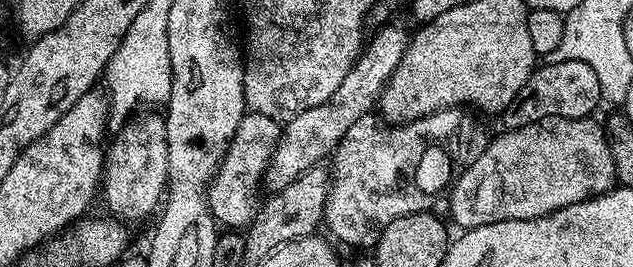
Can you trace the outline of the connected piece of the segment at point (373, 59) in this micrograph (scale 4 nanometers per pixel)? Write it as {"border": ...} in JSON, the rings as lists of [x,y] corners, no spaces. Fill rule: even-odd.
{"border":[[[383,25],[371,42],[369,39],[348,76],[344,76],[344,84],[340,84],[340,88],[332,92],[329,102],[316,108],[308,108],[308,112],[300,112],[300,116],[282,126],[282,136],[266,169],[264,186],[267,191],[288,188],[288,184],[292,184],[296,176],[304,176],[308,168],[323,165],[333,155],[340,140],[344,140],[344,132],[348,132],[348,128],[352,128],[352,124],[356,124],[360,116],[371,113],[377,107],[392,72],[396,72],[404,56],[408,41],[408,30],[406,34],[404,27],[390,25]]]}

